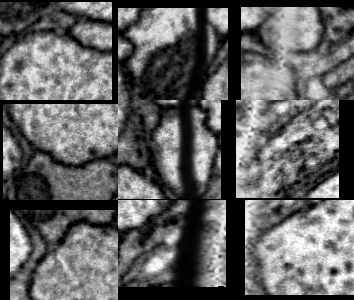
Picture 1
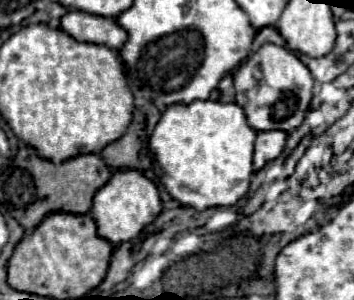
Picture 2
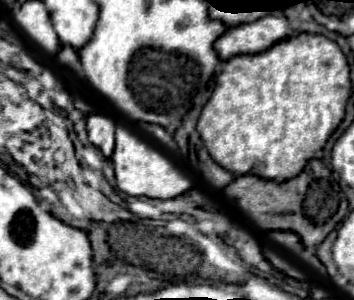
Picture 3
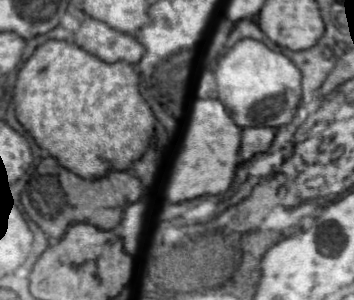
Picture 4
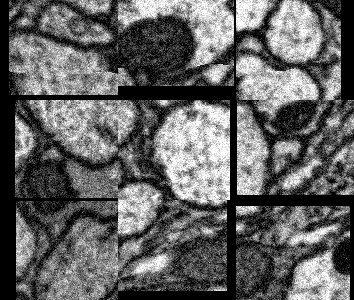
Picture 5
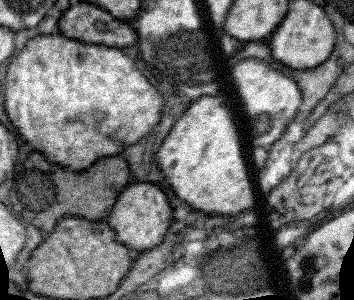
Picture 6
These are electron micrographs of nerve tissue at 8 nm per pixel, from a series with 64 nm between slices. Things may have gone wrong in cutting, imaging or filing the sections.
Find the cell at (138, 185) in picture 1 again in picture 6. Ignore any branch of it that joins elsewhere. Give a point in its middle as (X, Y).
(141, 217)

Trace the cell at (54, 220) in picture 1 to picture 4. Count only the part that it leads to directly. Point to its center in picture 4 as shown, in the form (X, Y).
(99, 203)

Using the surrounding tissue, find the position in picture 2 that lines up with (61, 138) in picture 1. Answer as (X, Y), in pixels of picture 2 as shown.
(47, 130)

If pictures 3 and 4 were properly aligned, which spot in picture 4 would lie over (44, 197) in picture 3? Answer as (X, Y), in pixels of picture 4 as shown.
(309, 211)

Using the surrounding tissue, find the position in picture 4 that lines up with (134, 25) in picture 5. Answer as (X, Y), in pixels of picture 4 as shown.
(171, 52)

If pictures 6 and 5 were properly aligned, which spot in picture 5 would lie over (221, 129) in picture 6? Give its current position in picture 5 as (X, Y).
(198, 139)

